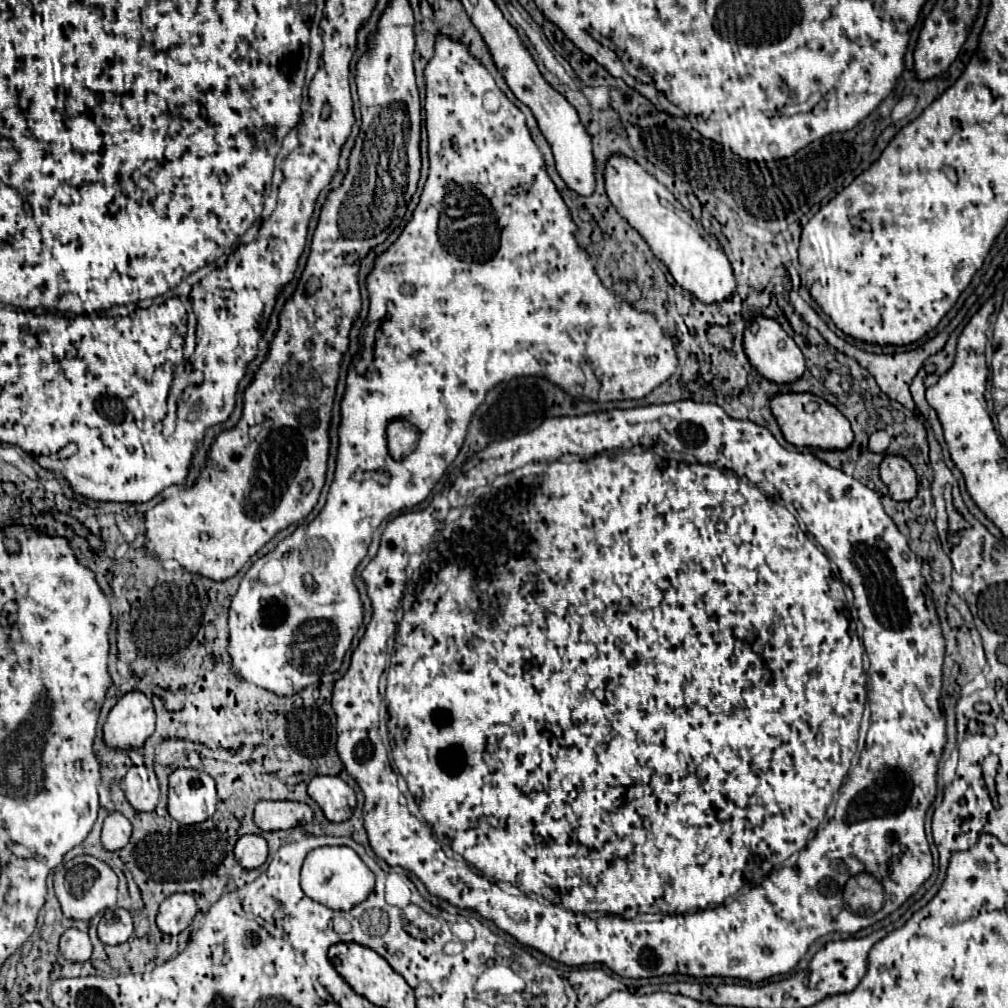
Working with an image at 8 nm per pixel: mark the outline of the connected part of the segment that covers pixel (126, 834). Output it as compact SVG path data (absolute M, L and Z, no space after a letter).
M109 813L103 823L101 843L107 851L117 851L129 843L131 837L131 823L121 813Z

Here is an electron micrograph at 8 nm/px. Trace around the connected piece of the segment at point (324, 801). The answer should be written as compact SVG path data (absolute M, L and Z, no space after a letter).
M317 775L311 779L307 793L333 823L347 821L353 815L355 791L339 777Z

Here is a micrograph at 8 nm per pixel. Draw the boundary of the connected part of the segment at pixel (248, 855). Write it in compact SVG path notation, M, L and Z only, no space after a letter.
M243 835L235 843L233 855L243 869L257 869L267 859L267 841L261 835Z

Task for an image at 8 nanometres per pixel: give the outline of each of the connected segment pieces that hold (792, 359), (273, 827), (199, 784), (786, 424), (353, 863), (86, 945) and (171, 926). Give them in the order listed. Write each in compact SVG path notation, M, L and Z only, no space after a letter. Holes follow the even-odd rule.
M757 317L755 325L749 325L745 329L745 353L751 361L751 365L757 369L759 375L763 375L771 383L793 383L797 381L805 371L805 359L801 355L801 349L795 345L795 341L781 329L781 325L775 319L769 317ZM779 343L785 343L785 349L779 349Z
M259 801L255 805L255 825L261 831L279 831L305 825L313 819L313 811L297 801Z
M175 769L169 777L169 815L181 825L195 825L213 817L217 805L215 781L197 769Z
M779 393L771 399L771 411L783 431L783 437L793 443L795 447L819 447L827 451L841 451L847 449L853 443L853 431L849 421L843 417L841 411L837 411L835 405L811 395L811 393ZM815 401L819 407L813 413L805 413L805 403Z
M317 847L313 849L301 869L301 889L313 901L333 909L349 911L357 903L365 901L375 887L375 877L361 857L351 847Z
M67 929L61 935L61 943L59 943L59 951L65 959L69 961L77 961L77 963L85 963L91 957L91 941L89 935L79 931L79 929Z
M175 893L159 905L157 927L165 935L179 935L197 913L195 899L189 893Z

